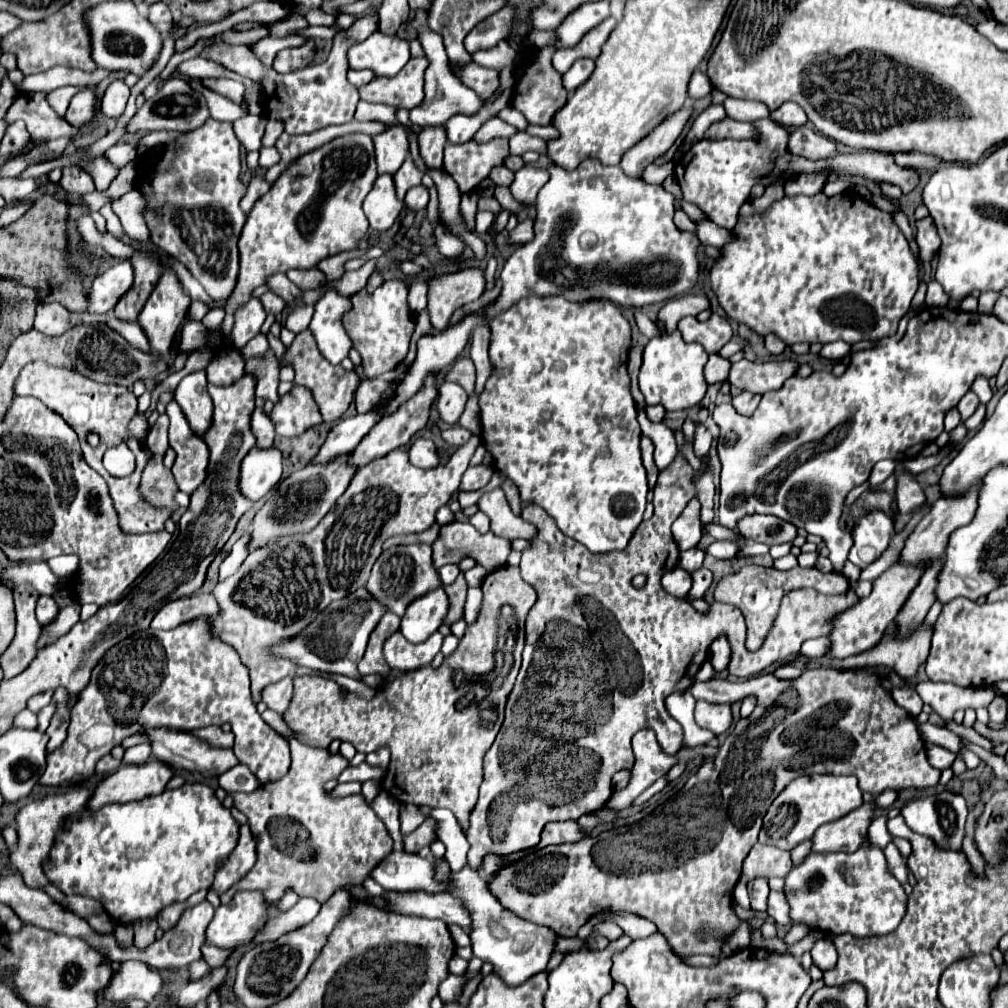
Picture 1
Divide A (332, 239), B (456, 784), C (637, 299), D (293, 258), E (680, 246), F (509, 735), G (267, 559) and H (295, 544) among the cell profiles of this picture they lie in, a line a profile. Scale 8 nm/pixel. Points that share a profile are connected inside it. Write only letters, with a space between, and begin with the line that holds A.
A D
B
C E
F
G H

